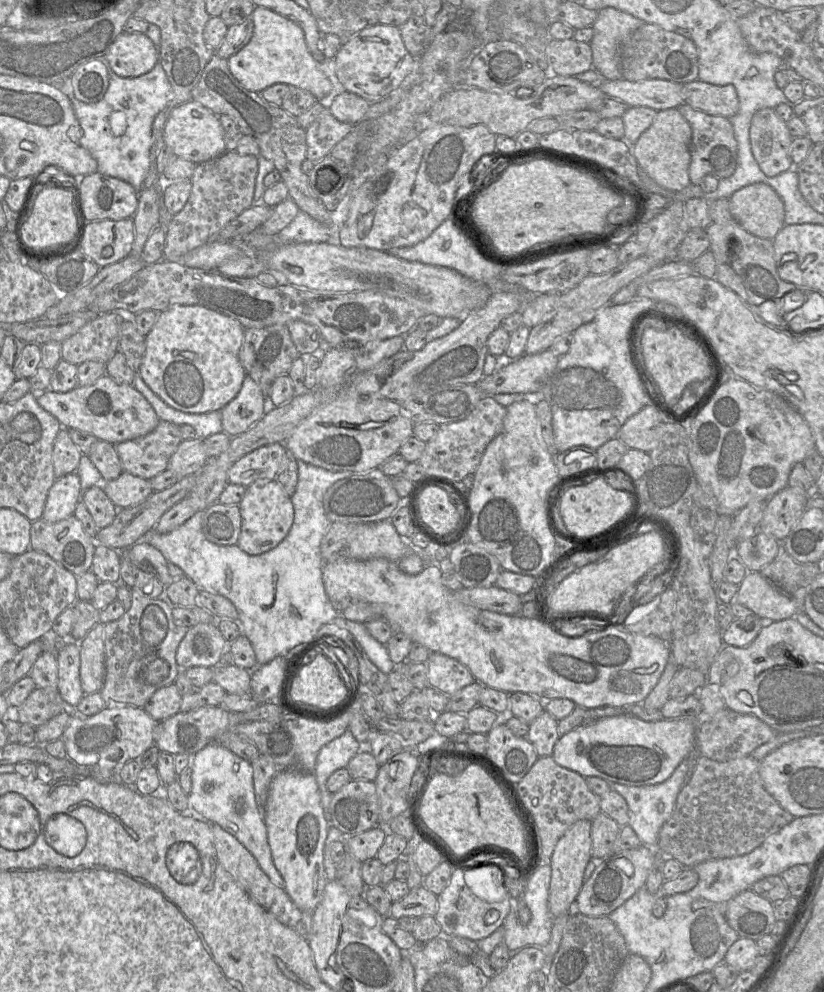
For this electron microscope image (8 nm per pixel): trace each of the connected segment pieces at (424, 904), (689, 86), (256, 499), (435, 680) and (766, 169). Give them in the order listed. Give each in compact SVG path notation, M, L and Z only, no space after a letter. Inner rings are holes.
M421 885L411 889L402 900L394 901L391 906L390 916L395 919L405 916L415 918L435 916L437 907L437 895L428 890L424 885Z
M696 79L682 85L686 104L712 116L731 118L739 109L739 97L733 85L719 86Z
M259 479L250 484L239 508L241 532L237 545L250 555L260 555L276 547L287 536L293 524L294 508L291 498L276 479Z
M431 652L426 664L428 685L440 689L447 695L453 695L475 681L465 665L447 655Z
M763 108L755 112L751 120L749 138L752 154L766 176L775 177L794 167L790 156L793 137L788 130L787 122L778 116L775 109Z

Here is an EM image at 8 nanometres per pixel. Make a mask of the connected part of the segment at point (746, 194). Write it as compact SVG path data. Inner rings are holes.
M755 183L734 192L729 209L738 224L750 234L772 240L785 226L784 203L765 183Z

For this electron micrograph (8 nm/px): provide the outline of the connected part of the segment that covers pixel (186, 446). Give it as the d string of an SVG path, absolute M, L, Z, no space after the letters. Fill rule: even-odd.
M194 438L182 440L168 463L168 470L178 476L178 479L194 475L208 461L203 440Z

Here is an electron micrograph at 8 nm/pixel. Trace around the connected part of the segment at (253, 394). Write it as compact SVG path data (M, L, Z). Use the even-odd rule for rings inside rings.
M246 375L239 393L221 410L223 432L231 438L243 434L262 418L268 407L267 397Z

